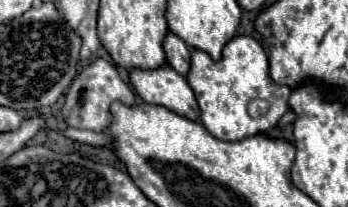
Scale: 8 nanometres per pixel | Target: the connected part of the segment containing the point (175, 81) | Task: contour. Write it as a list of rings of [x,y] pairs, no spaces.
[[[162,64],[154,70],[132,68],[128,72],[130,84],[136,94],[148,104],[160,104],[186,116],[190,120],[198,120],[198,104],[194,92],[184,76],[180,76],[170,64]]]

